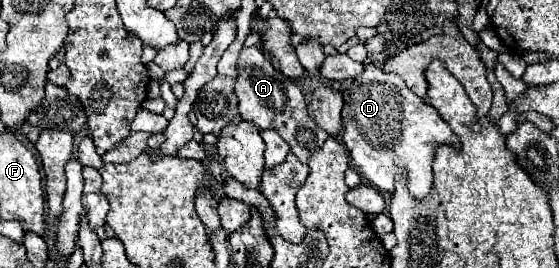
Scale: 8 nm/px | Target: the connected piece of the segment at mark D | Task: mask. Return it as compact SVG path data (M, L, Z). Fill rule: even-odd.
M373 64L363 70L363 74L355 80L355 86L343 90L343 98L341 140L347 146L355 168L373 188L391 194L395 170L403 166L409 172L409 192L421 200L433 186L431 162L435 146L459 146L455 134L443 122L439 112L411 92L399 76L383 72Z

